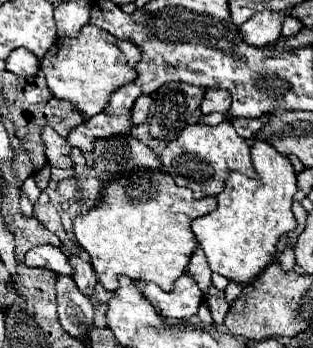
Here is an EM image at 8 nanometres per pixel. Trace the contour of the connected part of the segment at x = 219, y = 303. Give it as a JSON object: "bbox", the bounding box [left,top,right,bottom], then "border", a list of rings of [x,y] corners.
{"bbox":[204,286,230,325],"border":[[[211,286],[204,292],[204,300],[209,306],[214,323],[222,325],[230,309],[230,305],[225,299],[224,291]]]}

